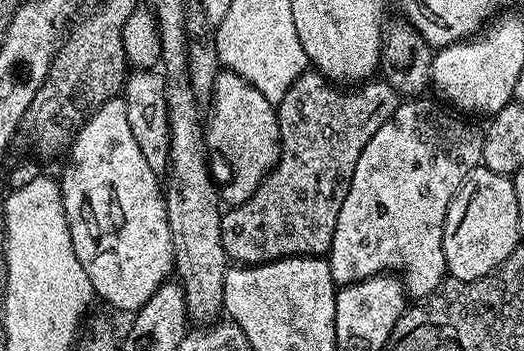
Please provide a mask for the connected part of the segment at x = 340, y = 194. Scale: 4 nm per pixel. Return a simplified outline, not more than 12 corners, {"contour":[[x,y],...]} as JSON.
{"contour":[[307,70],[281,154],[222,213],[227,261],[325,257],[364,146],[400,97]]}

